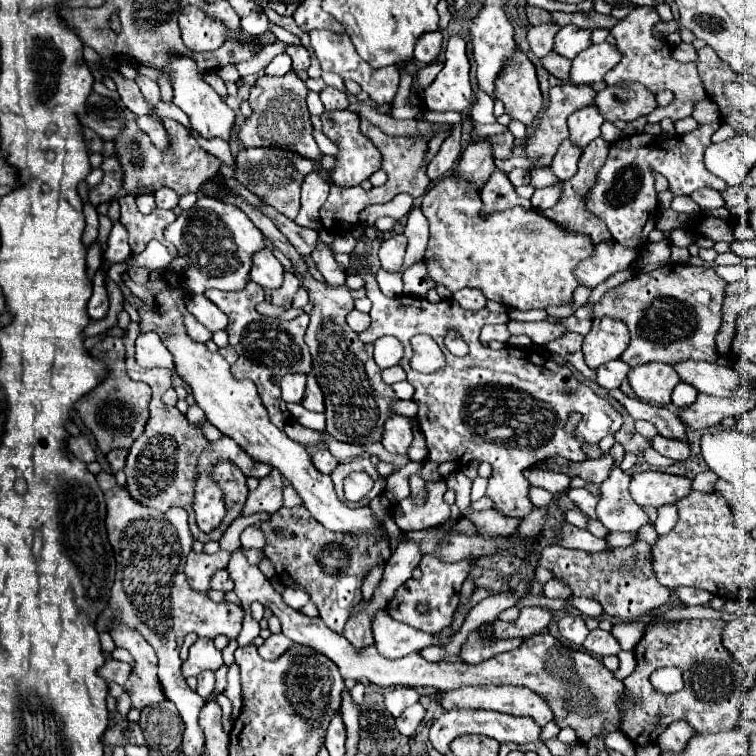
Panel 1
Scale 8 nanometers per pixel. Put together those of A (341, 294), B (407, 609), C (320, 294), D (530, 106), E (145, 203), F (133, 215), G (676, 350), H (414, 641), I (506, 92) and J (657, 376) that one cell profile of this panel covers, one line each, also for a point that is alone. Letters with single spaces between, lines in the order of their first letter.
A C
B
D I
E
F
G
H
J

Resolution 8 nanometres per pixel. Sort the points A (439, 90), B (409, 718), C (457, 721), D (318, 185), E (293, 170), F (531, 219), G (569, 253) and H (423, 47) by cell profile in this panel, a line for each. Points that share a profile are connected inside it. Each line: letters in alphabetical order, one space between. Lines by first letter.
A
B
C
D
E
F G
H

